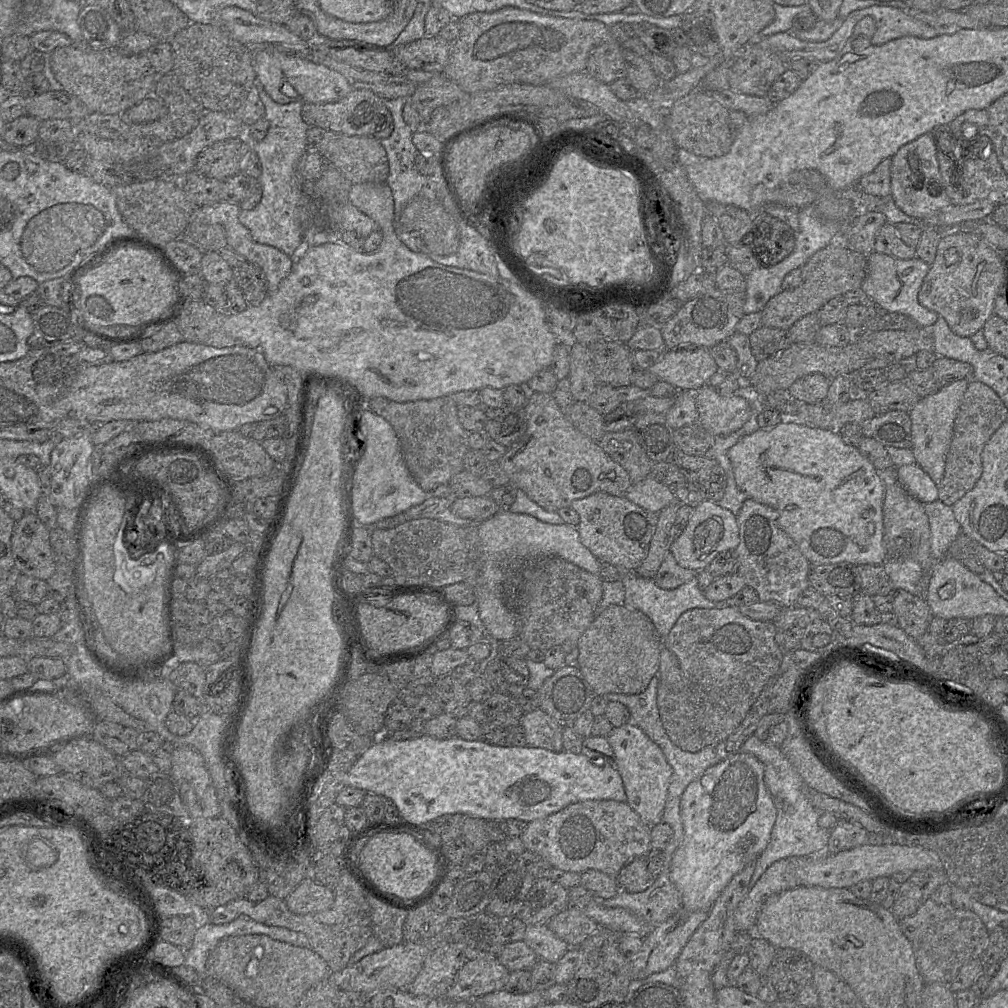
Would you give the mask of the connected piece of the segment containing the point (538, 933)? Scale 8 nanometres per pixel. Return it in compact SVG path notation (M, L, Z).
M547 924L528 925L524 942L535 952L538 959L551 964L556 964L571 949Z

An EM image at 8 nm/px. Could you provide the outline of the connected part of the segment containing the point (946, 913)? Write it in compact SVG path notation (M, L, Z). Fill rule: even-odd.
M930 898L913 915L899 919L899 924L912 944L916 965L925 984L937 982L949 985L963 965L981 957L990 933L972 910L940 905Z

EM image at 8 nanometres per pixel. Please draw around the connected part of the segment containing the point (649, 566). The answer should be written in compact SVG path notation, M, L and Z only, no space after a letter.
M673 504L660 513L654 534L652 536L648 553L642 563L634 571L643 578L654 578L673 542L672 527L675 523L676 513L680 504Z

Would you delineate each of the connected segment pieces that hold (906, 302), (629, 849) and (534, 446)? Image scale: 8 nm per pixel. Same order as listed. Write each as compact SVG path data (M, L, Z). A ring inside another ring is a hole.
M873 251L867 255L867 273L861 289L880 311L901 313L911 317L921 328L930 328L938 319L938 314L922 306L918 293L928 273L930 265L918 257L898 259L884 253Z
M587 800L568 805L546 817L527 823L519 836L526 850L531 851L553 868L582 873L589 869L599 870L611 876L617 876L622 867L636 857L646 856L650 847L650 829L627 802L615 800Z
M533 393L523 410L526 432L498 461L509 477L508 485L525 492L548 512L570 507L573 501L598 492L625 496L632 485L627 471L571 424L551 394Z

